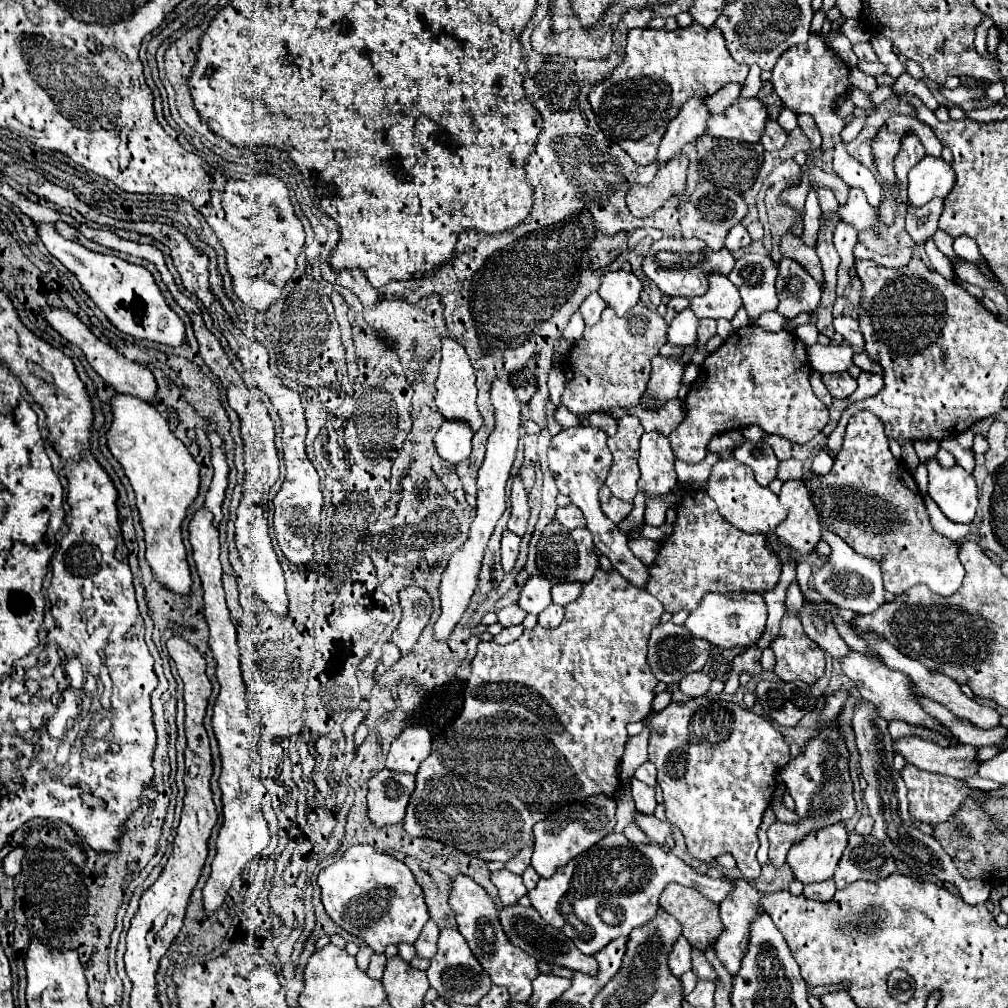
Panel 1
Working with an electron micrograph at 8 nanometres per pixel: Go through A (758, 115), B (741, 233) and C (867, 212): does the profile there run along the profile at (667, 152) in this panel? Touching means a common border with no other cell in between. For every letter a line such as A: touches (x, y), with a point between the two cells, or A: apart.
A: touches (707, 121)
B: apart
C: apart

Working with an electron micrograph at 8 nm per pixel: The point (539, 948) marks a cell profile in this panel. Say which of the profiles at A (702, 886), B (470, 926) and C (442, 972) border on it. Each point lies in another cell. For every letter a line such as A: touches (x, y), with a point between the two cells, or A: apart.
A: touches (561, 931)
B: touches (512, 941)
C: apart

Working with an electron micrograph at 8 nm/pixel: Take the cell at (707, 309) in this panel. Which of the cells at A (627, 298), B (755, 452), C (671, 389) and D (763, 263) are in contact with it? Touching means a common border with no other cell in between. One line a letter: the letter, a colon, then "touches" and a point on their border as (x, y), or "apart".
A: apart
B: apart
C: apart
D: touches (736, 288)

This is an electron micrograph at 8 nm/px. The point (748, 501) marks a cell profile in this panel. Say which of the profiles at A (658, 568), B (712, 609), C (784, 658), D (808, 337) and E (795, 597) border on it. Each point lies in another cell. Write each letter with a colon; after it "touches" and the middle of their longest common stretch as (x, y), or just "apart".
A: touches (725, 520)
B: apart
C: apart
D: apart
E: apart

